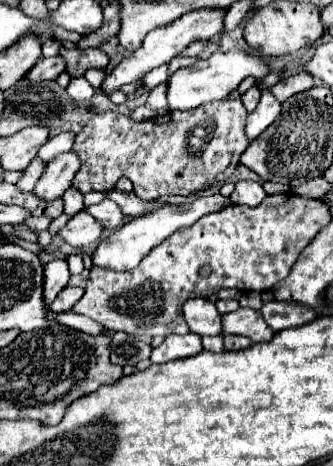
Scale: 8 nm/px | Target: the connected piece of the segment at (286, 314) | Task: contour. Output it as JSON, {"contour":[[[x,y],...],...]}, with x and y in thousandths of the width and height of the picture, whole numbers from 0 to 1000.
{"contour":[[[832,644],[796,648],[784,661],[784,674],[796,678],[796,691],[826,712],[880,704],[880,700],[910,700],[952,682],[940,661],[916,661],[910,652],[856,652],[856,648],[832,648]]]}

